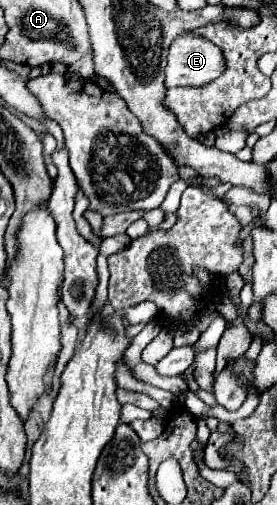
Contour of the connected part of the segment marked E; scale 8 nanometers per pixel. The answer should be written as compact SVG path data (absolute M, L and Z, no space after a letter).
M184 30L168 50L166 88L204 86L224 74L224 52L204 36Z

